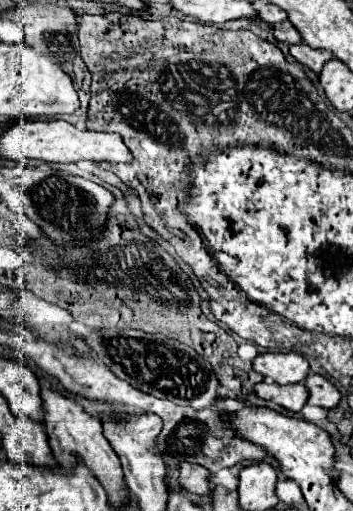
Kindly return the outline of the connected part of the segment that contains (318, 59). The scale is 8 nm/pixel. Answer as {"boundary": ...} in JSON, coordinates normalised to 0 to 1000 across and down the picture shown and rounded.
{"boundary":[[[867,84],[822,88],[822,108],[827,108],[844,123],[856,123],[861,131],[884,135],[890,143],[907,143],[907,139],[912,139],[912,131],[918,131],[918,123],[924,123],[924,119],[935,119],[935,115],[946,112],[935,100],[912,100],[912,96],[901,100],[901,96],[873,92]]]}

